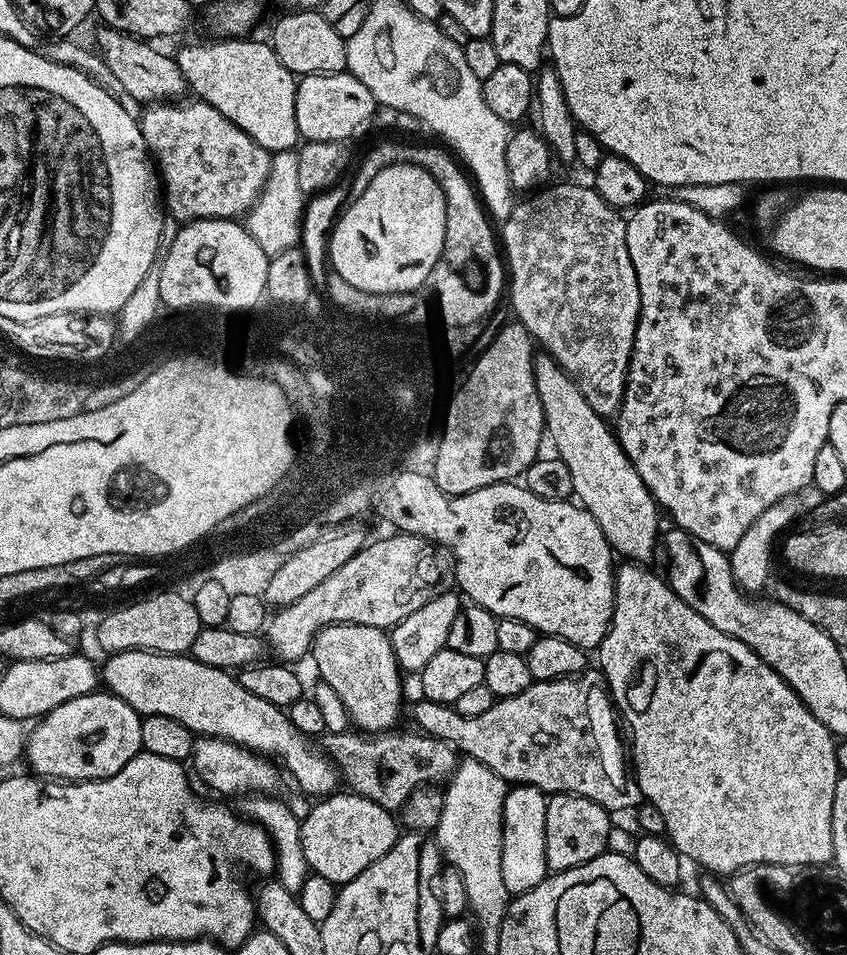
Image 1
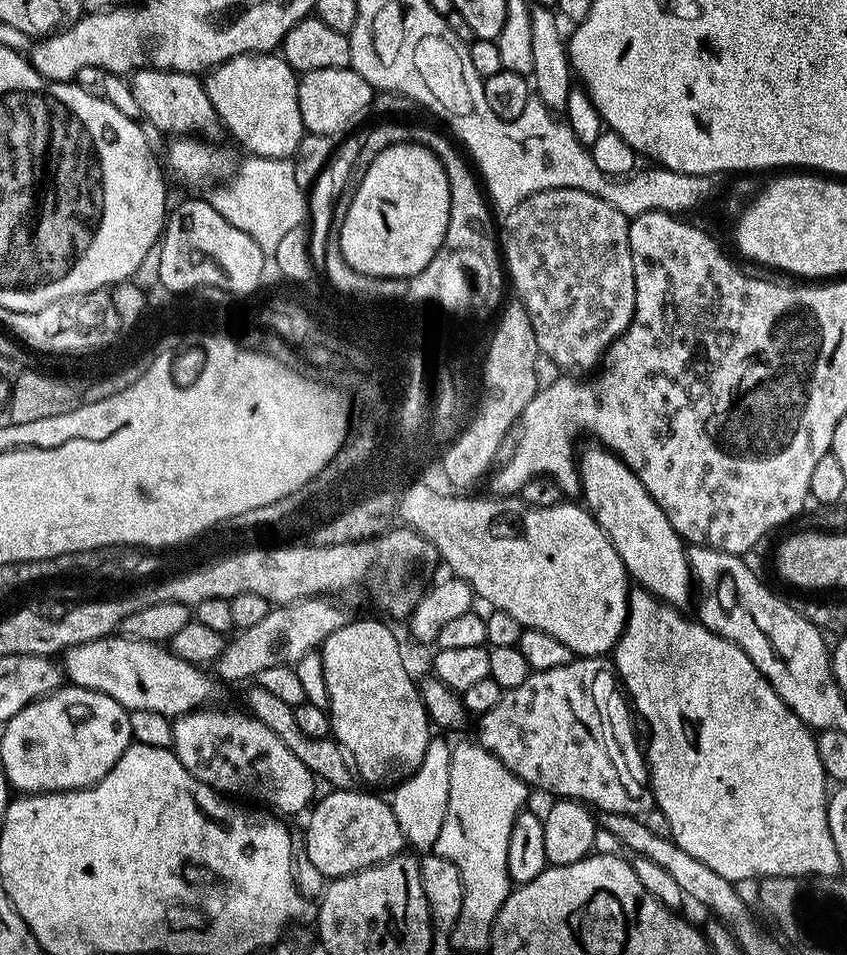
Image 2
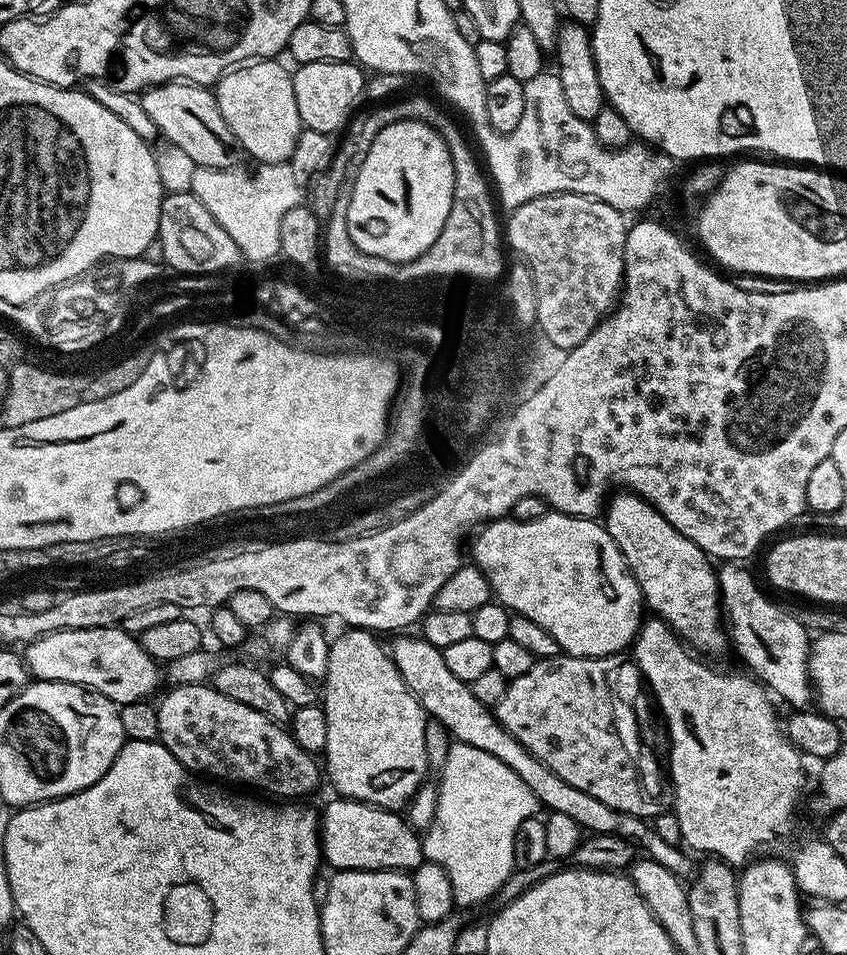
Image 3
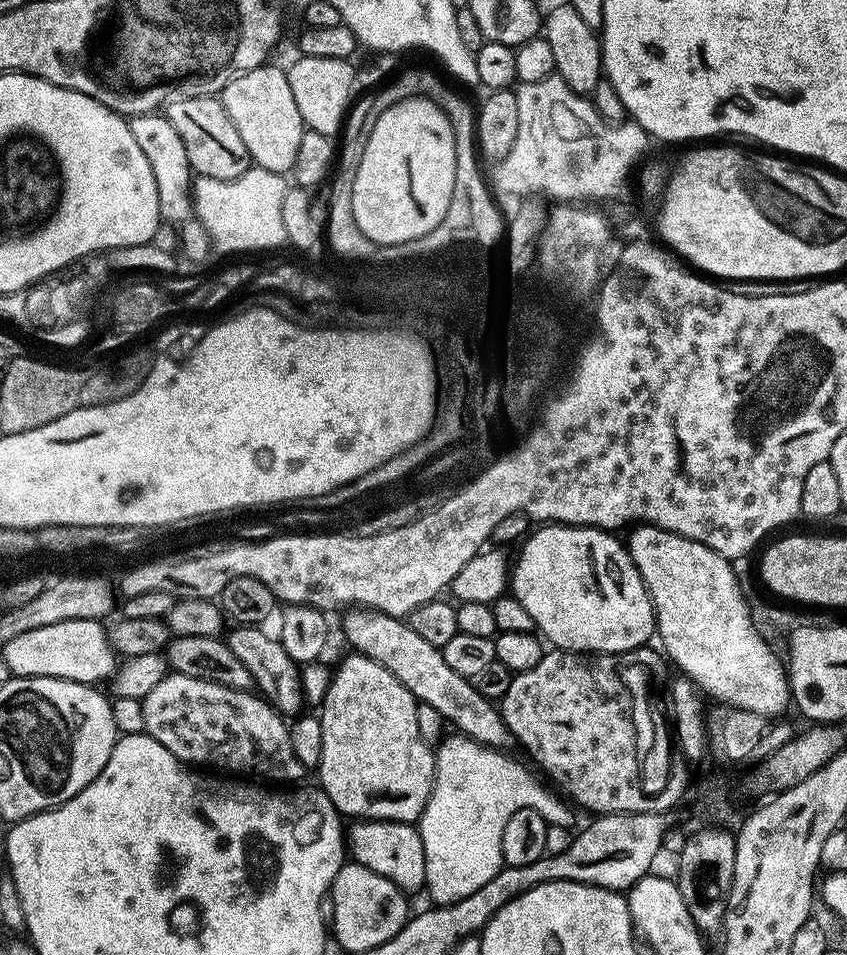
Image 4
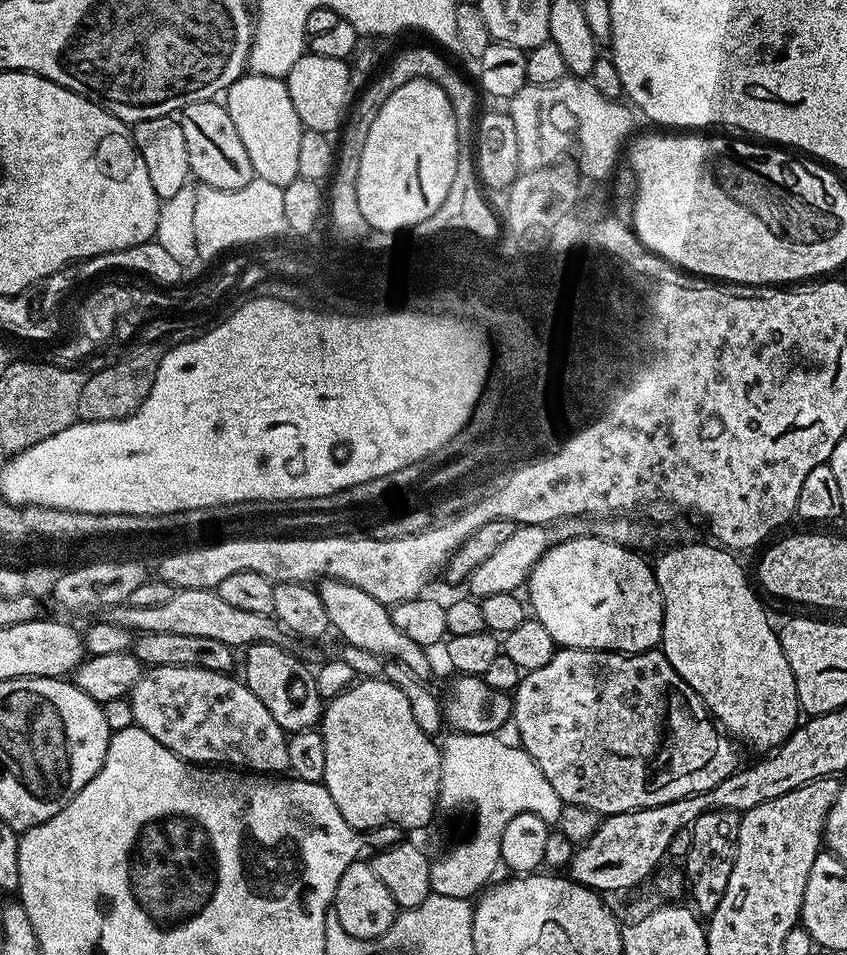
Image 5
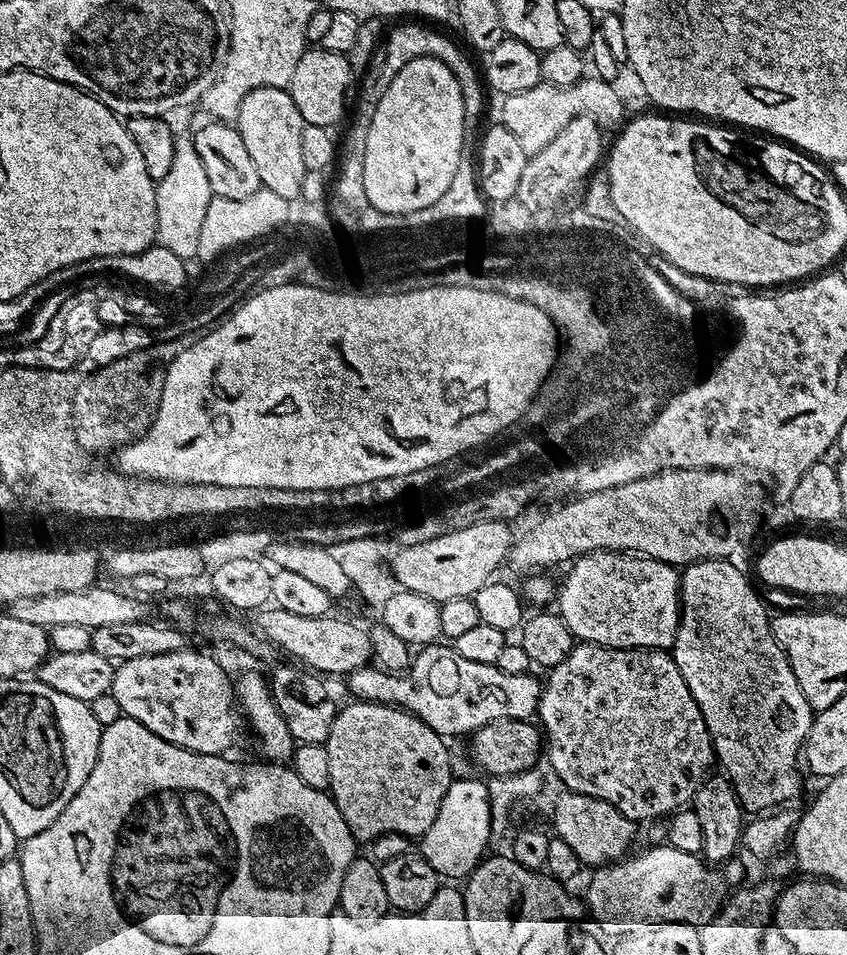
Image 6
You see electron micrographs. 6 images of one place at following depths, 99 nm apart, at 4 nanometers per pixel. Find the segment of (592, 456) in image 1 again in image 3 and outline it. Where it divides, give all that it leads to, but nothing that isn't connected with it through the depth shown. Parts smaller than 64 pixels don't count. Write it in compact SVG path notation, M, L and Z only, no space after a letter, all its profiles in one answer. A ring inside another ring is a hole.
M627 490L617 491L607 501L602 523L638 582L645 605L651 611L653 608L656 611L653 613L665 620L685 645L705 654L718 651L724 640L726 644L718 572L701 548L694 546L690 538L678 534L678 530L656 512L653 504Z

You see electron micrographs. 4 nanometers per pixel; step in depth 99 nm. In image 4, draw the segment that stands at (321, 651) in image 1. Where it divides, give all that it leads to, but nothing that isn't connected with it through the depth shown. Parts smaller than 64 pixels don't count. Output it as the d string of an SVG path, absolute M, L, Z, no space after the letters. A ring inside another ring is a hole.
M349 655L331 673L326 698L318 708L322 726L319 787L323 788L341 817L393 820L403 824L419 821L426 802L432 796L436 757L433 749L419 736L416 713L418 701L386 666L366 656Z

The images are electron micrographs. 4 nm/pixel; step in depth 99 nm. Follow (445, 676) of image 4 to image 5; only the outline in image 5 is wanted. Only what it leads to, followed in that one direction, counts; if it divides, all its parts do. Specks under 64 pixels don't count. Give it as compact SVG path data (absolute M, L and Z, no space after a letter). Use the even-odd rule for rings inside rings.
M323 577L316 586L322 604L326 608L329 625L352 646L382 656L396 659L406 664L414 674L421 678L428 677L430 672L429 653L420 644L413 642L406 634L402 634L394 625L391 611L376 598L371 598L364 590L350 583L332 577Z

